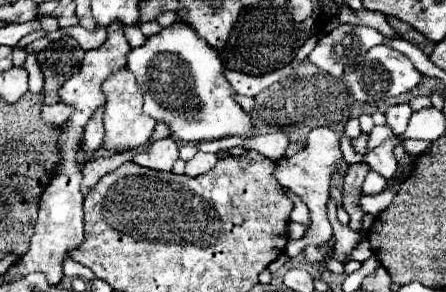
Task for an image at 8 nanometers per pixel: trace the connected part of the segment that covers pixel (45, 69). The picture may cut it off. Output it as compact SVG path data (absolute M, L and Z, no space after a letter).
M57 40L51 42L43 52L39 52L39 66L41 72L45 76L45 104L57 104L59 96L57 90L61 88L61 84L71 78L73 74L79 72L79 66L83 62L85 52L71 40L71 44L67 40Z

